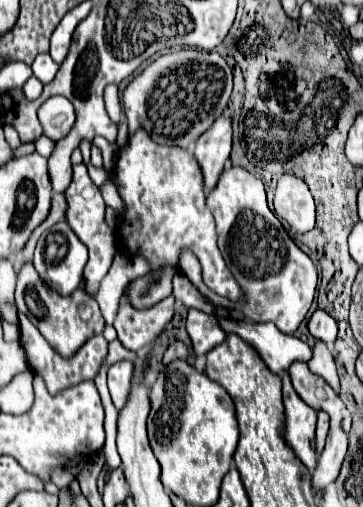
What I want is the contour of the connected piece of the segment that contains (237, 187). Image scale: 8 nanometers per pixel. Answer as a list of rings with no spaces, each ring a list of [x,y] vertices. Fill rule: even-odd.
[[[227,166],[215,190],[209,192],[207,206],[217,222],[219,250],[241,286],[243,298],[233,302],[217,294],[207,294],[201,280],[201,266],[191,256],[181,258],[181,272],[215,306],[239,310],[253,322],[273,322],[281,332],[293,334],[311,308],[317,288],[317,268],[311,258],[295,246],[277,216],[269,210],[263,182],[241,166]]]

